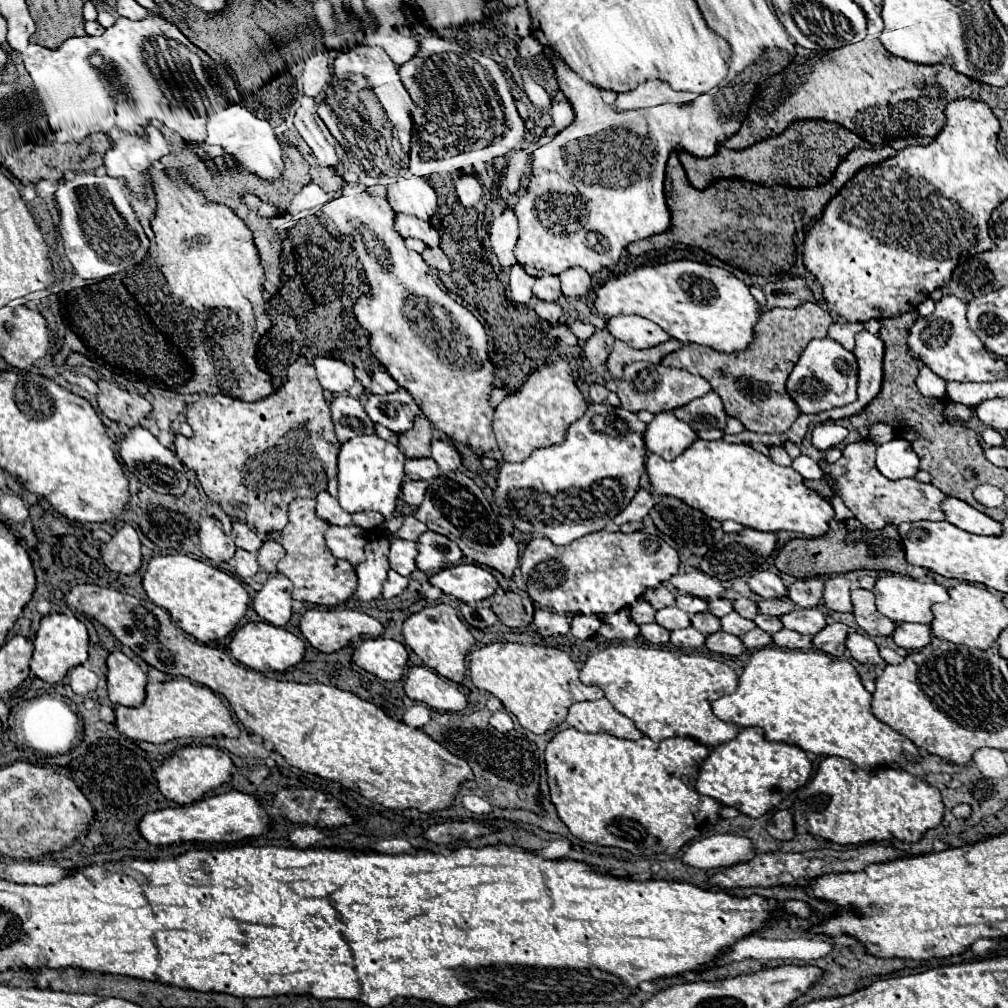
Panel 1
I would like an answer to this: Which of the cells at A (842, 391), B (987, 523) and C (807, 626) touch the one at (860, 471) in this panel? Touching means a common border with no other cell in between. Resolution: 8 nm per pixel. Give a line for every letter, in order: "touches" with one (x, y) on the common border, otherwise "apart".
A: apart
B: touches (941, 508)
C: apart

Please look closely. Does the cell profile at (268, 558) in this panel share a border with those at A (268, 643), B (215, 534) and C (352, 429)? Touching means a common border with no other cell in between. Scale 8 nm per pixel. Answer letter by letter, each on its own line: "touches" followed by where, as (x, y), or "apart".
A: apart
B: apart
C: apart

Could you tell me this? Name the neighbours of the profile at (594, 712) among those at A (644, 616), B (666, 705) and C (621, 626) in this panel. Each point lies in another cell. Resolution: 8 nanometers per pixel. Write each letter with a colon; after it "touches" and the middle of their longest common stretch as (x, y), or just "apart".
A: apart
B: touches (624, 715)
C: apart

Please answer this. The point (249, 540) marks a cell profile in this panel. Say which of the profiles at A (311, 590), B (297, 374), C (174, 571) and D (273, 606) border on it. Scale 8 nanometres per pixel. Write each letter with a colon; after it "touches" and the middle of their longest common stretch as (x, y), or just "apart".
A: apart
B: touches (250, 526)
C: apart
D: apart

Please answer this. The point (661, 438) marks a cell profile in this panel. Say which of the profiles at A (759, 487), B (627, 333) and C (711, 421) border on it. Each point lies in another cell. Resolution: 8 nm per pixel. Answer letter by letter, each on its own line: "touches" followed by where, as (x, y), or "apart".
A: touches (676, 457)
B: apart
C: touches (682, 421)

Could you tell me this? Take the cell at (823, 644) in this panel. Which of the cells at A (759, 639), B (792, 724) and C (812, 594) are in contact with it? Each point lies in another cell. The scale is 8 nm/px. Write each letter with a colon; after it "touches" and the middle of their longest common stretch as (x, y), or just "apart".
A: apart
B: touches (835, 656)
C: apart

